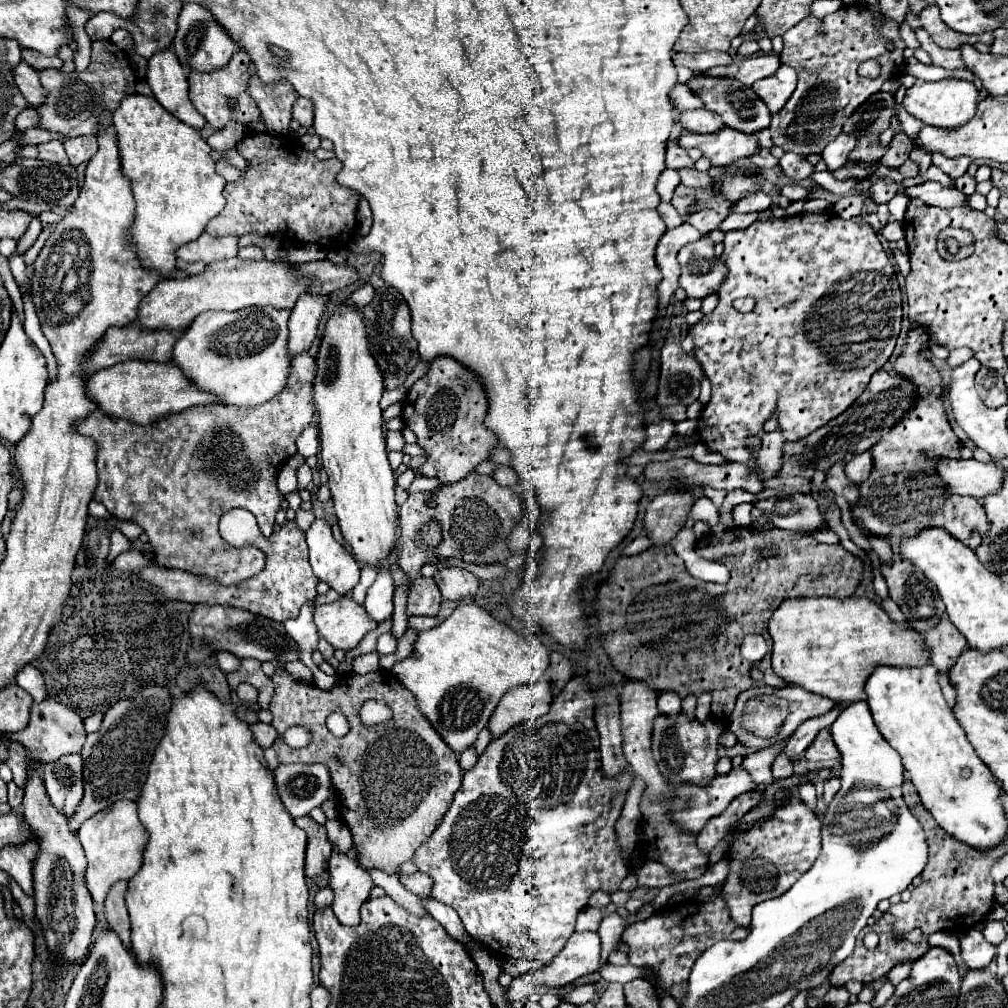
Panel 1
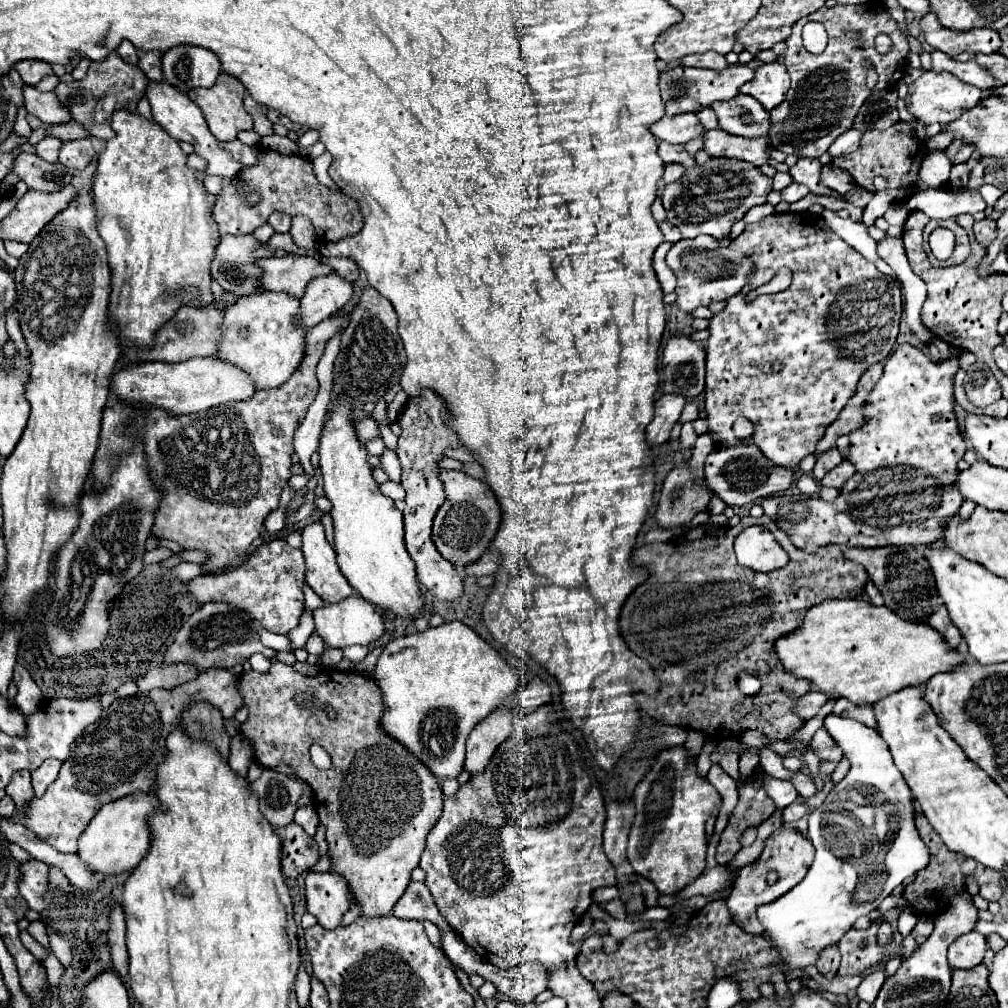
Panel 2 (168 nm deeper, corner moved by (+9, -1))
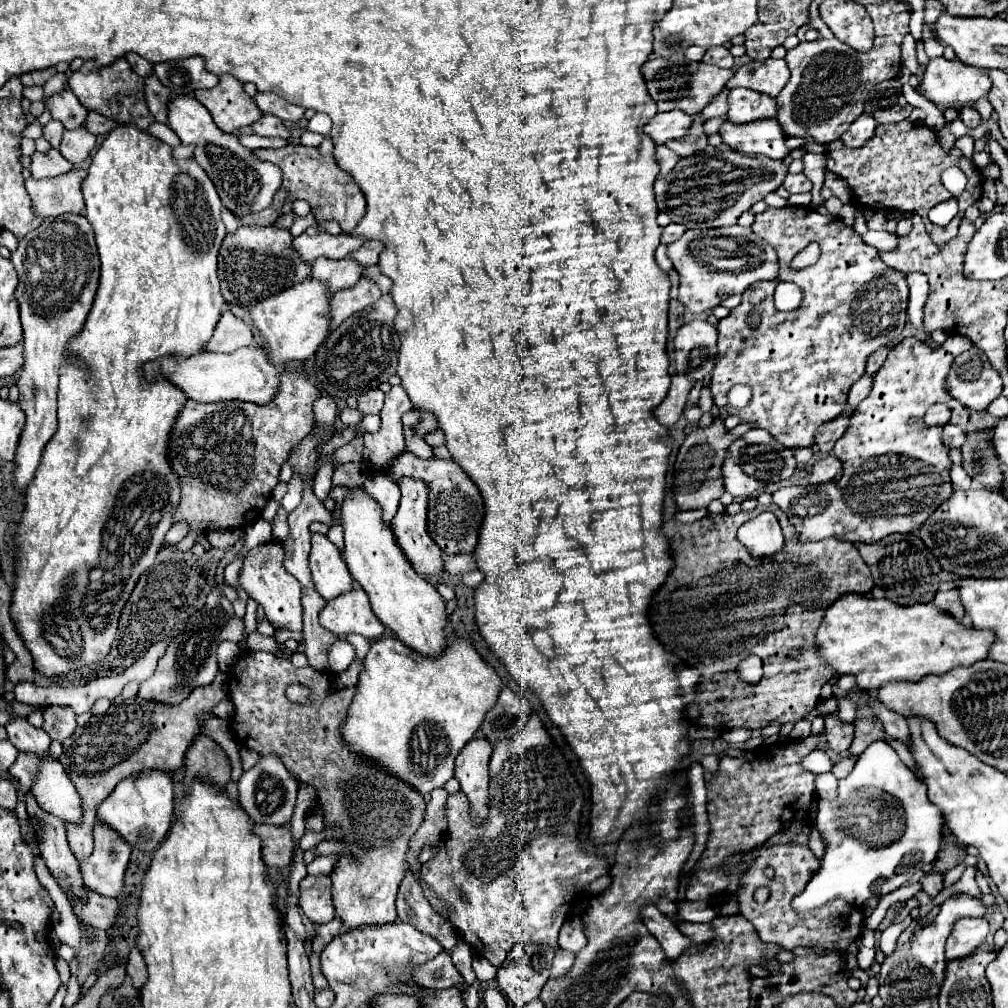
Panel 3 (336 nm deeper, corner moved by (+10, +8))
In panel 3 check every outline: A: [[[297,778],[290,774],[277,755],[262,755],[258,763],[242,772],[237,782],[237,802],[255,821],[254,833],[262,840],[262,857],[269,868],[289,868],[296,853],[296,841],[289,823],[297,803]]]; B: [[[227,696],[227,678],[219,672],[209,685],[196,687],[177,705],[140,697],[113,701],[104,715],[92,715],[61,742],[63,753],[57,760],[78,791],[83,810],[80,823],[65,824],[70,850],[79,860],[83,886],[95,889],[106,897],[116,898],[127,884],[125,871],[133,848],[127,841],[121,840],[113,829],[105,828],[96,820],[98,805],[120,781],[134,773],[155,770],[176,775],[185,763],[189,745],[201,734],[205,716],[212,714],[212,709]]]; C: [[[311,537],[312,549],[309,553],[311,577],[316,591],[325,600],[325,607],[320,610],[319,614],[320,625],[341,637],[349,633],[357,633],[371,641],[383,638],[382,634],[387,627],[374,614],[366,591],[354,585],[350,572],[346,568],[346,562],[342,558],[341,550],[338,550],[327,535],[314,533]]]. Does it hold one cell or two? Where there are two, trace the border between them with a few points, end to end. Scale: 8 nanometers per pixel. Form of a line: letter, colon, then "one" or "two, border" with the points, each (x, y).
A: two, border (255, 824), (286, 823), (288, 825)
B: two, border (96, 820), (92, 828), (93, 847), (91, 852), (79, 860)
C: two, border (355, 586), (340, 594), (325, 602)

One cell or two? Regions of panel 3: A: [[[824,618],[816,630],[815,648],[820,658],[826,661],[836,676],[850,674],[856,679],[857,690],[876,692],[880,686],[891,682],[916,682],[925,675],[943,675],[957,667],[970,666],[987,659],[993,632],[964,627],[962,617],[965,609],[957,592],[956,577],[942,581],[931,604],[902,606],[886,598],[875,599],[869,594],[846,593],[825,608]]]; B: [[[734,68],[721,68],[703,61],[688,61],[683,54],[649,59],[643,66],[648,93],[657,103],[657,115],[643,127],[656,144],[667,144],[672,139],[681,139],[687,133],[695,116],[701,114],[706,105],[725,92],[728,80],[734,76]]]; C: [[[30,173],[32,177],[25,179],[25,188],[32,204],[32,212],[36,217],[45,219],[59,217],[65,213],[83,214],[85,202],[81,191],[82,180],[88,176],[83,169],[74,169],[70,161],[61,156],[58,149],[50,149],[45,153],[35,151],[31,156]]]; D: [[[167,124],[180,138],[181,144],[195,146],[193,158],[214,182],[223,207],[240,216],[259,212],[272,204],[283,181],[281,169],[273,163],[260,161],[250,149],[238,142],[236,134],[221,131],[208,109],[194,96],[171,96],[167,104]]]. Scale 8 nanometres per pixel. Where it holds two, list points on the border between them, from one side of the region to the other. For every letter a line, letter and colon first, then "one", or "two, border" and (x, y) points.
A: two, border (932, 603), (946, 612), (960, 622)
B: two, border (659, 112), (679, 109), (694, 116)
C: two, border (72, 168), (54, 177), (32, 177)
D: one

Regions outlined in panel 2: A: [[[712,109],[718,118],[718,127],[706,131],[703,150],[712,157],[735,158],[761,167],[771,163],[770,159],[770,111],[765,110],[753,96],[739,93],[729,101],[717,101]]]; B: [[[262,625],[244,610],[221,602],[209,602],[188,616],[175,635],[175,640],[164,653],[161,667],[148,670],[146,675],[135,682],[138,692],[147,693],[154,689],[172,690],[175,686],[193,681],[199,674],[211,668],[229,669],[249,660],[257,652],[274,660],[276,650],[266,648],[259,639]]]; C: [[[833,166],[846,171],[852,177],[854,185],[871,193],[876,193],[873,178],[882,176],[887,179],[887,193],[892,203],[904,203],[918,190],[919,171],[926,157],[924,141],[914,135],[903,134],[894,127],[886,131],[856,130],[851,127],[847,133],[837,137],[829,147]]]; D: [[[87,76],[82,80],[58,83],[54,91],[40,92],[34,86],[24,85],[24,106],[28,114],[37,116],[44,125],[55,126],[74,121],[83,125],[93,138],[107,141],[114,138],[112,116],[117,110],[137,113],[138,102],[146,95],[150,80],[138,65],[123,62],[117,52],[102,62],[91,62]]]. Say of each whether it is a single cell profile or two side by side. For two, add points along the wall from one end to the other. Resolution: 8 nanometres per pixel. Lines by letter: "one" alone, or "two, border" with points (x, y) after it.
A: two, border (717, 127), (744, 137), (767, 135)
B: two, border (162, 665), (185, 662), (191, 665), (198, 674)
C: two, border (864, 131), (856, 149), (846, 155), (832, 158)
D: two, border (54, 90), (58, 99), (69, 110), (72, 120)

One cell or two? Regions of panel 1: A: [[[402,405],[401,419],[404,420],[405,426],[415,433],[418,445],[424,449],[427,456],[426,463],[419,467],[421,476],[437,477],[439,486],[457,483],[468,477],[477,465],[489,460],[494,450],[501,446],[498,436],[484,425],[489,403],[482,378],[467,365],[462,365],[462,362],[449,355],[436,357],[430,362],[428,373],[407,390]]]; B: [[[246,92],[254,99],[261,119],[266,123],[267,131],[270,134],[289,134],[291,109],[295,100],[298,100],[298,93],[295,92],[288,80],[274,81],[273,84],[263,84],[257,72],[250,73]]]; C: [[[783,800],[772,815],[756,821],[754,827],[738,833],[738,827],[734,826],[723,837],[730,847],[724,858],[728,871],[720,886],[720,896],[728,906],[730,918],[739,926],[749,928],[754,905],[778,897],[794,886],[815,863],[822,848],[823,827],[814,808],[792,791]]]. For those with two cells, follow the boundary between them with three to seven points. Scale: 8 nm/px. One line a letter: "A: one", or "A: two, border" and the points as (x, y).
A: one
B: one
C: one

